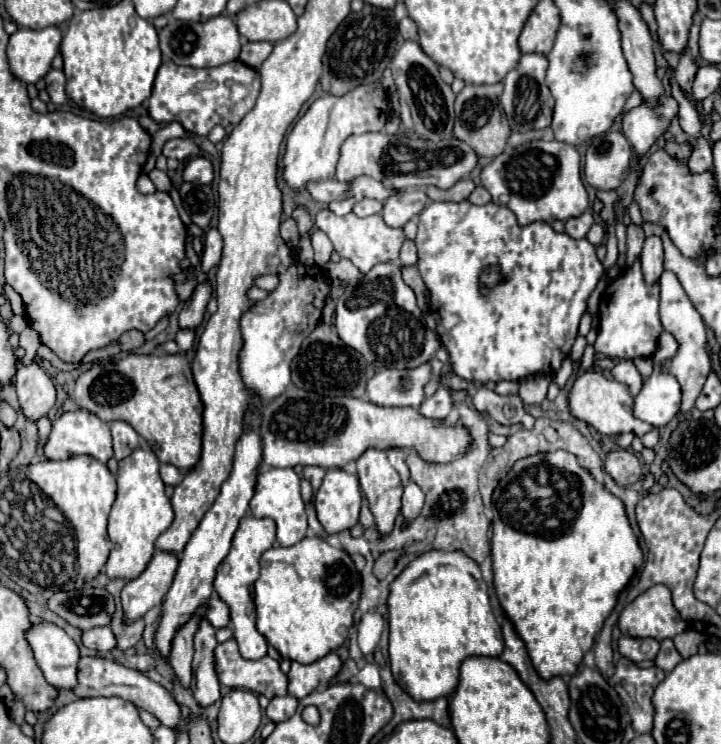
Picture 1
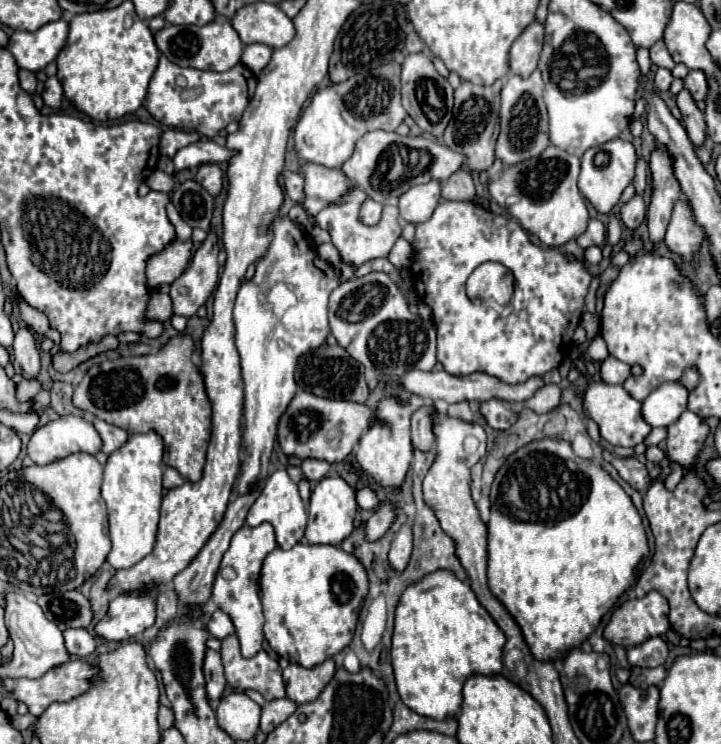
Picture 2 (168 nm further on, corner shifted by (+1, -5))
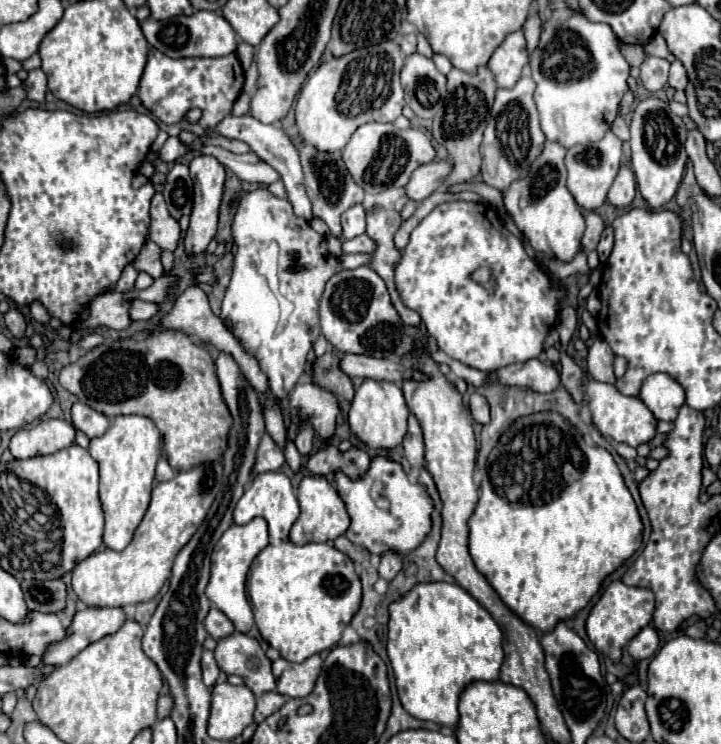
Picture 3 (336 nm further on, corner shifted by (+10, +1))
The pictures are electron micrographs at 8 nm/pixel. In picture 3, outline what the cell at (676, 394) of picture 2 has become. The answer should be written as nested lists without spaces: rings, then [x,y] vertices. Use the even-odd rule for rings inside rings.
[[[652,374],[640,390],[640,400],[648,406],[656,420],[674,420],[686,396],[682,386],[668,374]]]

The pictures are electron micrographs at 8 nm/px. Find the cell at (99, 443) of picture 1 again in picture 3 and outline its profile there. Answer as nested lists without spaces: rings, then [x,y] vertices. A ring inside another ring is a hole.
[[[50,418],[36,426],[18,430],[10,440],[10,452],[14,458],[34,458],[70,448],[74,442],[76,428],[66,420]]]

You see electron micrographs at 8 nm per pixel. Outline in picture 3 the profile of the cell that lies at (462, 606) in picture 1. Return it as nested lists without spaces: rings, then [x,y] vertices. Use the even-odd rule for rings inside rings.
[[[418,582],[400,600],[390,604],[388,622],[388,658],[396,678],[398,698],[414,718],[430,720],[440,726],[456,728],[458,696],[466,684],[476,680],[498,680],[502,664],[502,630],[462,586],[452,582]]]

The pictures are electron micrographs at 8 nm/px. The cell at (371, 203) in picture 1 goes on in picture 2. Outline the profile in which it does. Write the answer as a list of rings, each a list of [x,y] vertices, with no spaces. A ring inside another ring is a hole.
[[[367,198],[363,202],[363,206],[361,206],[359,220],[363,224],[367,224],[367,226],[375,226],[379,222],[379,218],[381,218],[381,204],[375,202],[375,200],[371,200],[371,198]]]

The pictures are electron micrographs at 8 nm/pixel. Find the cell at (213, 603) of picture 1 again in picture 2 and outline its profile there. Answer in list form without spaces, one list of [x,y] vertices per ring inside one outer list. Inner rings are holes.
[[[219,608],[213,610],[211,616],[207,618],[207,630],[209,630],[211,636],[217,638],[217,640],[223,640],[223,638],[235,634],[235,626],[233,626],[231,618],[229,618],[223,610],[219,610]]]

